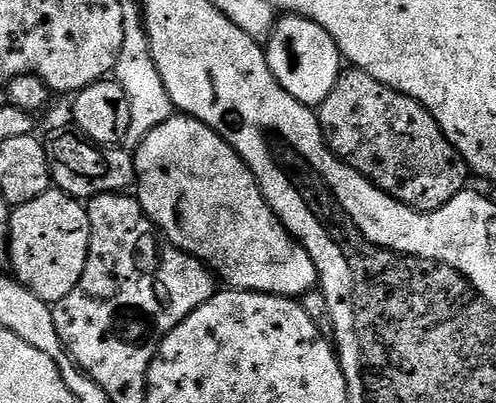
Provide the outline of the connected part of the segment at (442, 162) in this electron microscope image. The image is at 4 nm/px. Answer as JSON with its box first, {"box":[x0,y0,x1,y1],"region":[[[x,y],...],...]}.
{"box":[317,66,468,212],"region":[[[351,66],[340,71],[333,90],[329,90],[329,98],[318,105],[317,115],[323,137],[339,159],[357,170],[365,179],[371,180],[383,192],[390,194],[394,200],[400,200],[418,212],[437,210],[468,187],[467,161],[461,158],[449,138],[445,138],[441,126],[431,117],[429,110],[425,110],[425,106],[418,100],[377,82],[377,78],[365,74],[360,68]]]}

